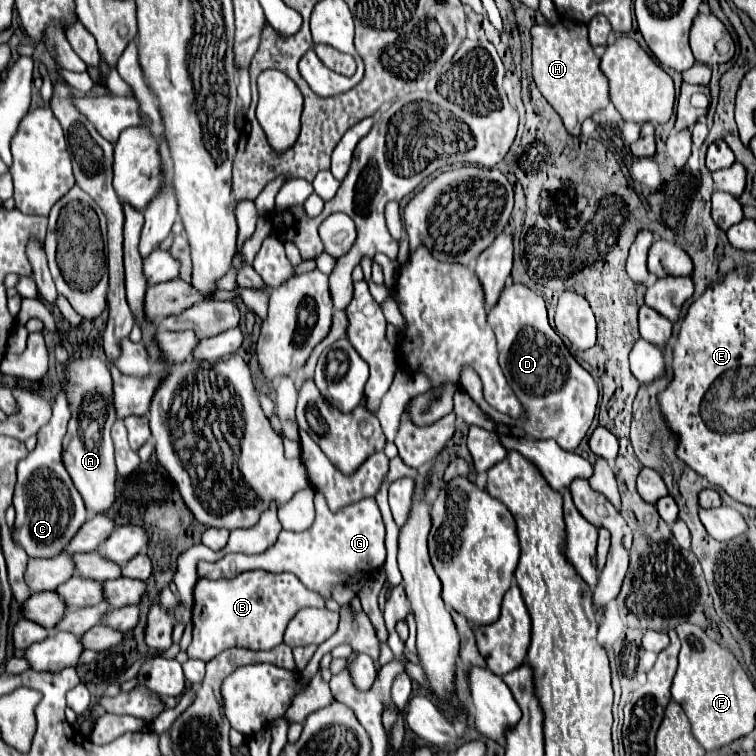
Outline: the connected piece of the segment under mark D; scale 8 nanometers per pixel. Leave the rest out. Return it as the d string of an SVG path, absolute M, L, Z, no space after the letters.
M508 283L496 307L490 309L488 323L498 339L500 367L522 403L524 415L514 419L498 411L488 411L482 397L482 383L472 373L462 375L462 389L496 423L520 427L534 439L554 439L562 449L574 451L592 425L598 405L598 385L592 375L576 363L558 333L550 327L544 299L522 283Z

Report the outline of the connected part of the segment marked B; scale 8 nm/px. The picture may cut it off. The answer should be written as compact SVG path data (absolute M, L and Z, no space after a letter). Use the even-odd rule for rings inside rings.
M262 569L240 573L234 579L198 579L194 589L194 639L188 647L190 659L210 661L224 649L246 647L268 651L282 643L286 625L304 607L324 609L324 599L306 589L292 573L268 573Z

